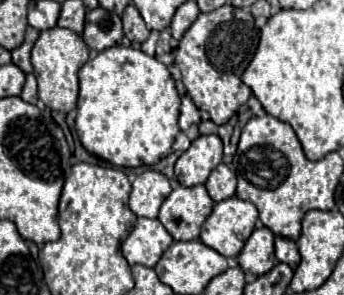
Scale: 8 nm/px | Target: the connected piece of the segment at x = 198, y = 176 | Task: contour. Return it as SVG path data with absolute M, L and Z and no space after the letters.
M216 134L198 136L178 158L174 172L182 186L204 184L208 174L222 162L222 140Z

